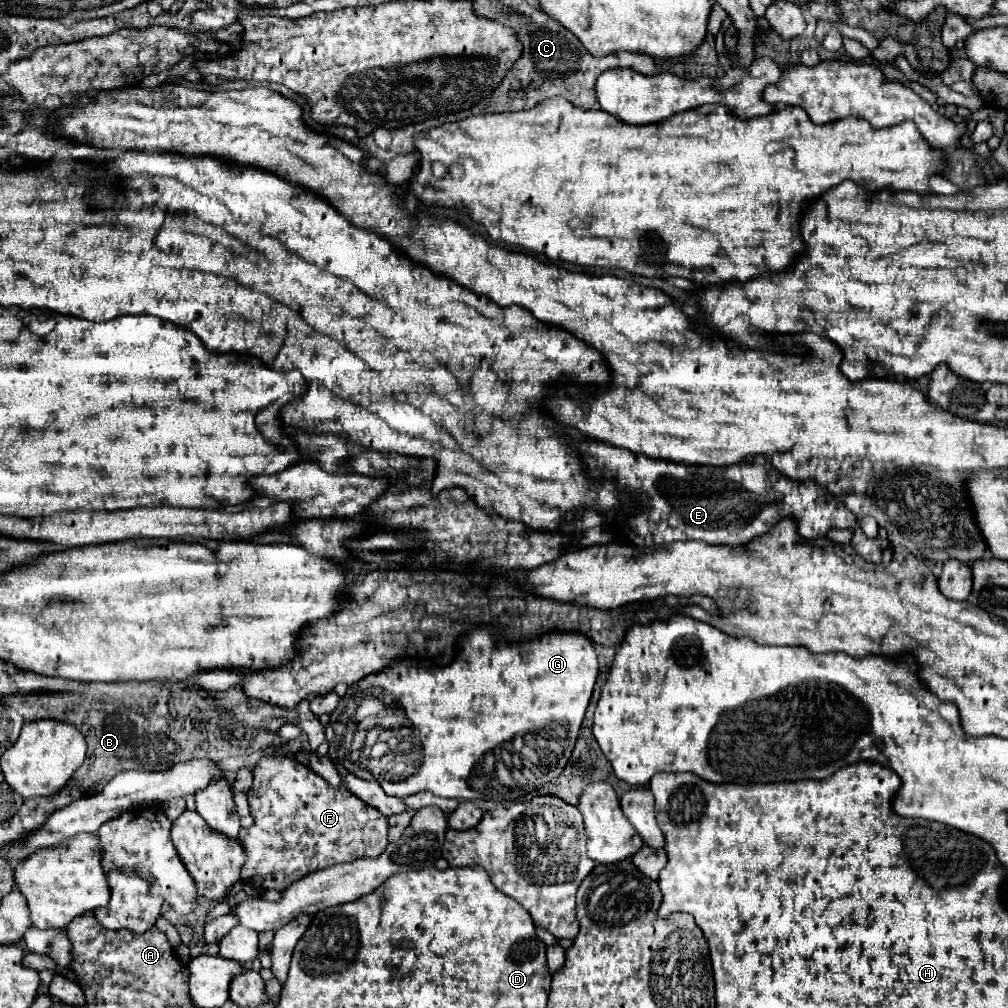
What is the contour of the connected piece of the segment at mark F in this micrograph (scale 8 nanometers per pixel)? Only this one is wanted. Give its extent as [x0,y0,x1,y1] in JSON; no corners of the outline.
[239,754,389,892]

